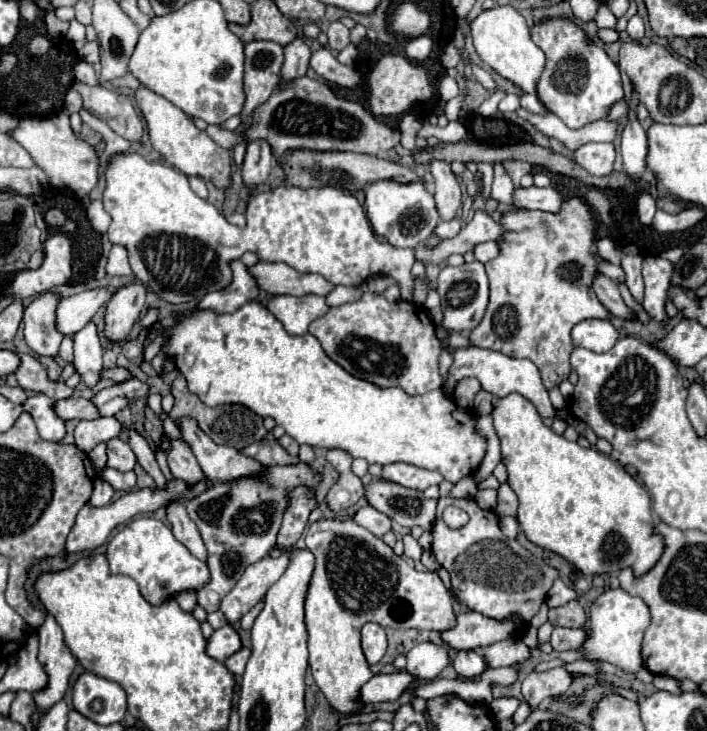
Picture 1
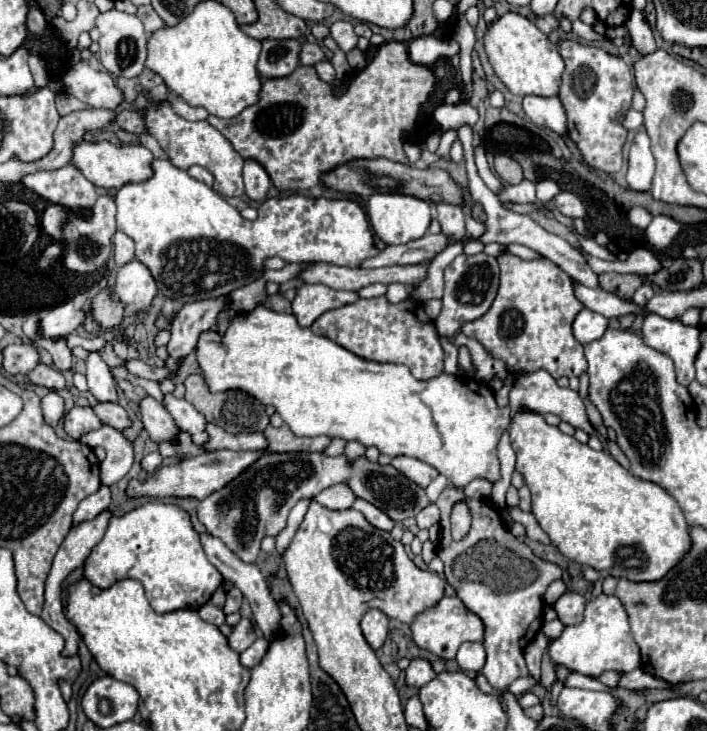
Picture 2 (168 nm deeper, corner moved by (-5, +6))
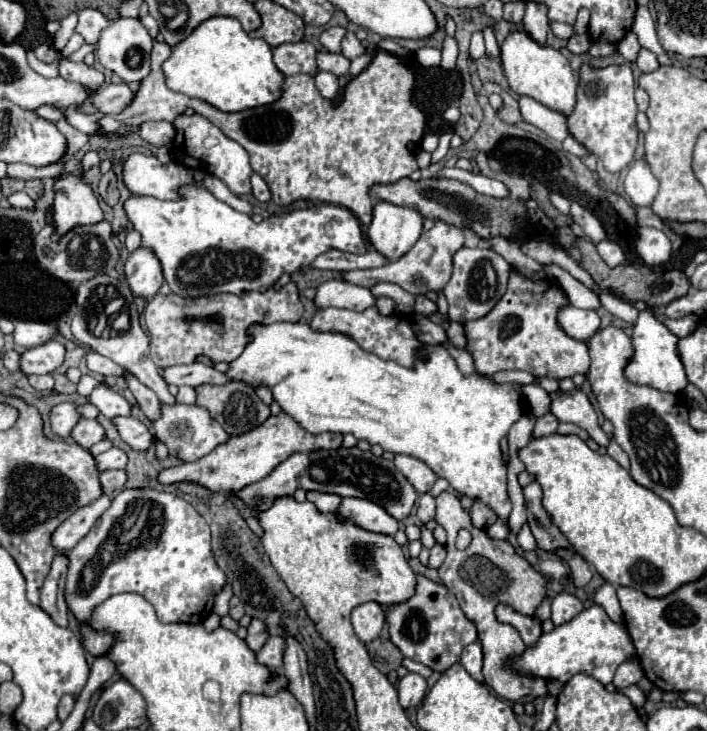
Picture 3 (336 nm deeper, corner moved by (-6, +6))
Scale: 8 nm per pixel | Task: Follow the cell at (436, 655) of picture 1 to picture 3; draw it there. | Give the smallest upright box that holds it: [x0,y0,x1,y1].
[397,674,427,710]

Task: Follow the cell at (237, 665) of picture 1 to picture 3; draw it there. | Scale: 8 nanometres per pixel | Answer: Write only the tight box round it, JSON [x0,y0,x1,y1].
[257,636,287,670]

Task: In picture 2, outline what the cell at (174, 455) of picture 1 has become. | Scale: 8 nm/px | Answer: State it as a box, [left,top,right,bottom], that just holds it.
[140,398,178,442]

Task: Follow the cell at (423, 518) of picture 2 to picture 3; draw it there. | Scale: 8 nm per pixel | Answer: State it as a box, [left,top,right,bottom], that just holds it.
[417,494,435,522]

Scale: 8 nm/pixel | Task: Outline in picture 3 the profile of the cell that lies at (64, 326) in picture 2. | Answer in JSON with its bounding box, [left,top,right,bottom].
[13,320,57,350]

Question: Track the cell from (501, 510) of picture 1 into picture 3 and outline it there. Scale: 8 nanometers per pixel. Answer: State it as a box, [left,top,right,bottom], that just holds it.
[523,482,571,552]

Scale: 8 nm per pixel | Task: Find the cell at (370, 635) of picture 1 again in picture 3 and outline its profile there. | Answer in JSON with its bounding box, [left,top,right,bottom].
[351,602,385,642]

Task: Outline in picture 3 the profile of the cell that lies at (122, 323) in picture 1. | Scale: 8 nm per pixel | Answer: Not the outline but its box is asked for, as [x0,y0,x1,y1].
[125,246,163,296]

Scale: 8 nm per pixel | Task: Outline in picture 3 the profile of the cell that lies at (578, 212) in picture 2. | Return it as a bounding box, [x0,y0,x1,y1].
[571,202,605,244]

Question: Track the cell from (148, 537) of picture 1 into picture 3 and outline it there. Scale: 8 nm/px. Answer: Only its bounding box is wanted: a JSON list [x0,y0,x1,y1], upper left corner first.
[65,488,225,658]

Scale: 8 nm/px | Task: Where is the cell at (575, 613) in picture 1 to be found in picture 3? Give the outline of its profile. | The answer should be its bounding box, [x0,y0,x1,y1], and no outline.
[551,592,583,626]

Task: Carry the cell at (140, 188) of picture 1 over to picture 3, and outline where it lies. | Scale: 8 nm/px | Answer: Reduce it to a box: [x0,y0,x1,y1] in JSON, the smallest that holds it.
[125,186,365,298]

